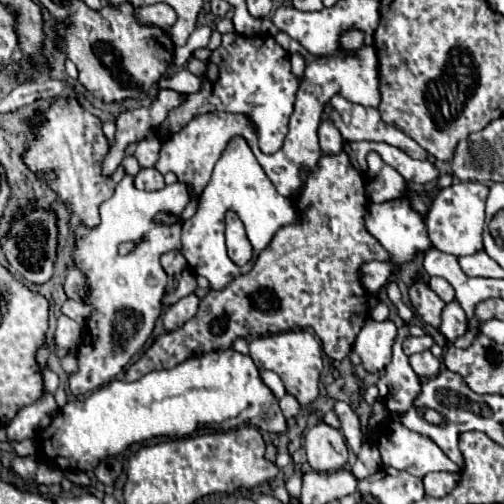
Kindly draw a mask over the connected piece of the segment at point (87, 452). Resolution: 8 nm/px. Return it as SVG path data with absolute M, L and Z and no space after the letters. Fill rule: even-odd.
M234 349L226 351L212 351L200 357L192 357L174 369L162 369L162 371L150 371L144 377L140 377L134 383L128 381L110 381L104 387L98 387L90 393L86 399L76 399L60 409L60 413L54 417L54 421L44 429L44 445L50 445L50 455L56 455L56 465L60 469L80 469L80 471L92 471L98 461L106 457L114 457L122 453L128 445L140 443L152 437L188 437L190 425L206 425L206 423L222 423L226 419L232 419L240 415L242 409L246 409L252 401L260 401L262 407L274 409L274 395L270 389L262 383L260 371L254 365L254 361L248 355L240 355Z

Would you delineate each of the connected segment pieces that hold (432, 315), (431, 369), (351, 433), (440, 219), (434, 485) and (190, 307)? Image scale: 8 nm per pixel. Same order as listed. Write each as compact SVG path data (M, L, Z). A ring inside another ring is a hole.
M416 279L410 287L408 287L408 295L412 301L412 307L416 309L416 313L432 327L440 327L440 313L444 307L444 301L422 281Z
M430 351L410 355L410 365L420 377L434 377L438 375L438 369L440 369L440 361Z
M336 401L334 403L334 413L340 419L340 431L346 437L348 447L358 453L362 447L362 429L360 429L360 421L358 415L352 411L352 407L344 401Z
M476 181L454 183L438 191L438 195L432 201L430 213L425 218L428 237L438 251L450 253L454 257L462 257L462 255L472 255L482 249L484 205L486 205L488 191L490 189L486 185L476 183Z
M446 471L428 473L424 477L424 489L426 489L426 495L440 499L448 495L454 489L454 485L458 485L458 481L460 481L460 471L458 473L446 473Z
M190 293L190 295L182 297L180 301L176 301L174 305L170 305L162 319L166 331L174 331L174 329L182 327L188 319L192 319L198 311L198 303L200 303L200 299L194 293Z

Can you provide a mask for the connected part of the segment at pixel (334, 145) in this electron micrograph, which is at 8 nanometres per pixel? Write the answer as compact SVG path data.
M322 121L322 125L320 125L320 129L318 129L318 139L320 139L320 151L326 155L326 153L330 153L330 155L334 155L334 153L340 153L342 151L342 145L344 145L344 141L342 141L342 135L340 135L340 131L332 125L332 121Z

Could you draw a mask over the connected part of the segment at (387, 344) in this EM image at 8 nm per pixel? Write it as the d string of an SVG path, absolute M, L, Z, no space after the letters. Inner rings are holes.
M366 319L362 331L358 333L352 351L362 359L362 365L368 373L382 371L392 357L392 343L396 337L396 325L388 321Z

